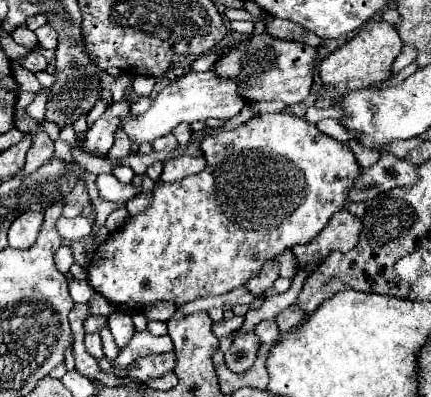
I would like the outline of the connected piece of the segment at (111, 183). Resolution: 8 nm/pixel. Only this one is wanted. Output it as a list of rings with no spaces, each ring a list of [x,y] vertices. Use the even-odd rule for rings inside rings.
[[[99,174],[97,176],[97,188],[99,188],[101,198],[105,198],[109,202],[121,202],[121,200],[129,202],[131,198],[135,198],[137,194],[141,194],[139,186],[123,184],[113,174]]]

